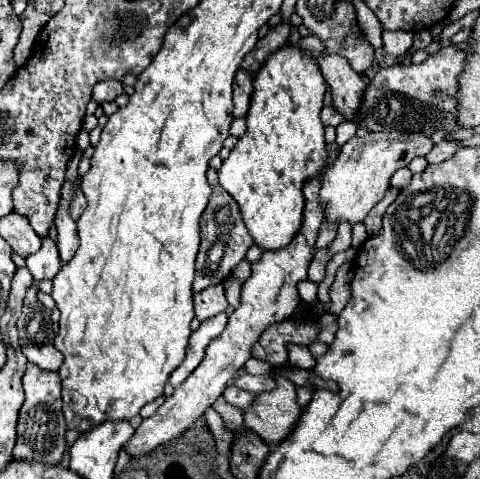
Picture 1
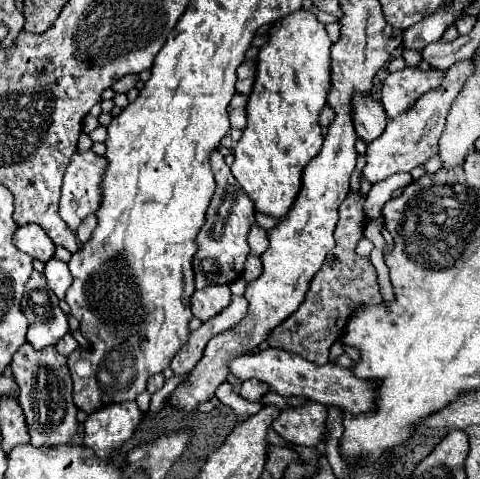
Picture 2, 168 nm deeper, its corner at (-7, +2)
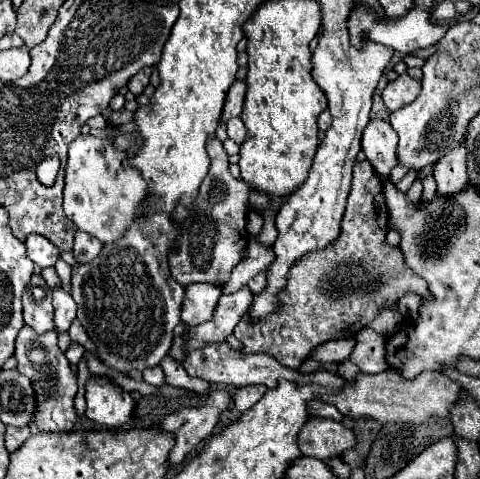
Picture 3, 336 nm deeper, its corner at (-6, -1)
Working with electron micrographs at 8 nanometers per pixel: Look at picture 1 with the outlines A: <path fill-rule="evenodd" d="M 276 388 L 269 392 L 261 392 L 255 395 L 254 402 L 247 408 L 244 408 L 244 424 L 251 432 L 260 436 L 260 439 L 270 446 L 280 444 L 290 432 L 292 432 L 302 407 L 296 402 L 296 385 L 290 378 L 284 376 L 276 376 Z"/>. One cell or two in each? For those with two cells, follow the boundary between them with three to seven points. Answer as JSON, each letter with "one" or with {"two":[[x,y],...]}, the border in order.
{"A":"one"}

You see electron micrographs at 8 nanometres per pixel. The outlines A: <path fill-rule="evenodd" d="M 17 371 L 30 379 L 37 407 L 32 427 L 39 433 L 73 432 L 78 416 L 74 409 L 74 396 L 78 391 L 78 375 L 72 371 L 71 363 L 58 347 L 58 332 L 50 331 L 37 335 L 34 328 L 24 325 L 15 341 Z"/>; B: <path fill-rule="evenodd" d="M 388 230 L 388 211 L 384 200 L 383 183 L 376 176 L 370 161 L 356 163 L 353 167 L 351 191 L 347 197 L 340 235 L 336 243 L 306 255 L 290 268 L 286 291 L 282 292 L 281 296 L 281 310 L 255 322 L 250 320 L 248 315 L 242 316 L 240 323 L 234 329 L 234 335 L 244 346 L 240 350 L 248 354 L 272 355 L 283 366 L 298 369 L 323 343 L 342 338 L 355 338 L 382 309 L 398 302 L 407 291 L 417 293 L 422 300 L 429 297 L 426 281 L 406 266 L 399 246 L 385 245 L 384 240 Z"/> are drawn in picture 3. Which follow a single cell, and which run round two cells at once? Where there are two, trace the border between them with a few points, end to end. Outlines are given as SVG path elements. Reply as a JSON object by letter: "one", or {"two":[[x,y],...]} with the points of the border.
{"A":"one","B":"one"}

